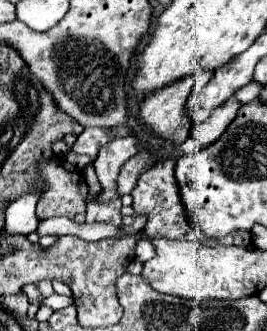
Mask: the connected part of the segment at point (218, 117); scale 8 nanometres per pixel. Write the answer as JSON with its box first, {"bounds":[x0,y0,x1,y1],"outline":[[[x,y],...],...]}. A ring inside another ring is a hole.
{"bounds":[183,96,241,152],"outline":[[[235,96],[225,100],[223,106],[215,108],[213,114],[205,122],[193,126],[191,138],[183,144],[183,152],[199,150],[199,148],[205,148],[207,144],[215,142],[227,130],[227,126],[233,122],[233,118],[237,116],[239,108],[241,108],[241,102]]]}

